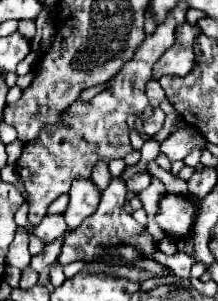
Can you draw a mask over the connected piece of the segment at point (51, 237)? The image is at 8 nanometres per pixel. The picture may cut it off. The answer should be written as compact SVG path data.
M48 214L48 216L44 216L44 220L32 230L32 234L48 244L48 242L54 242L54 240L62 238L66 230L68 230L68 226L66 226L62 214L54 214L54 216Z

